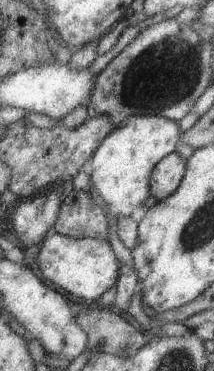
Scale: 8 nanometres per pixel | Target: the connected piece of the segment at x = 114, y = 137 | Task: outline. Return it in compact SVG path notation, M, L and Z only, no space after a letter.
M127 116L124 123L119 124L113 132L109 132L101 144L95 148L91 159L90 182L106 205L109 212L118 218L121 216L135 217L140 214L141 204L149 197L149 178L155 164L176 150L180 140L180 132L173 120L163 116Z

